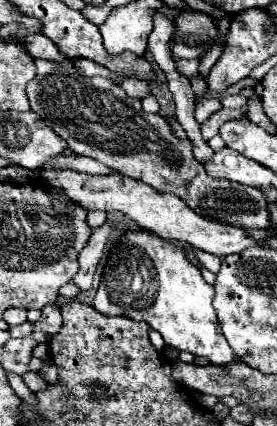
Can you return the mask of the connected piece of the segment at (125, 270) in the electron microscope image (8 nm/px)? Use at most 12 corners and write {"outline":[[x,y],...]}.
{"outline":[[139,230],[109,248],[93,306],[229,364],[183,246]]}

